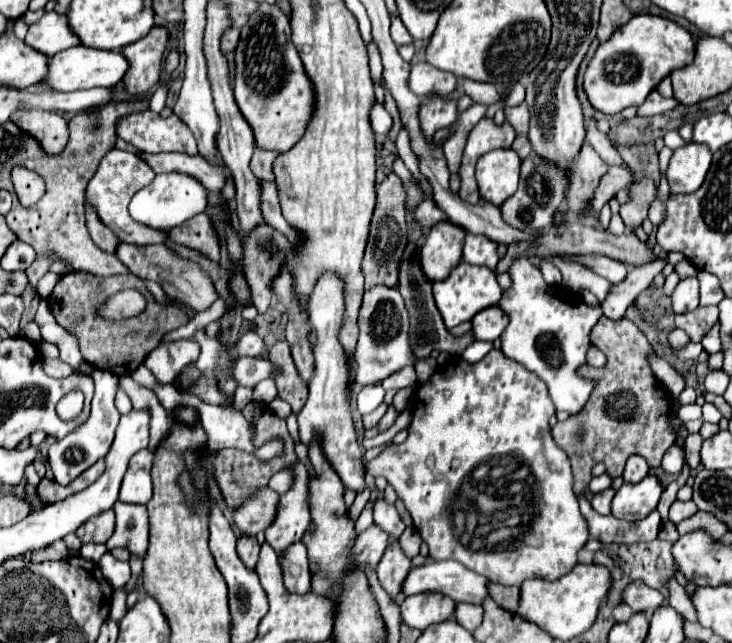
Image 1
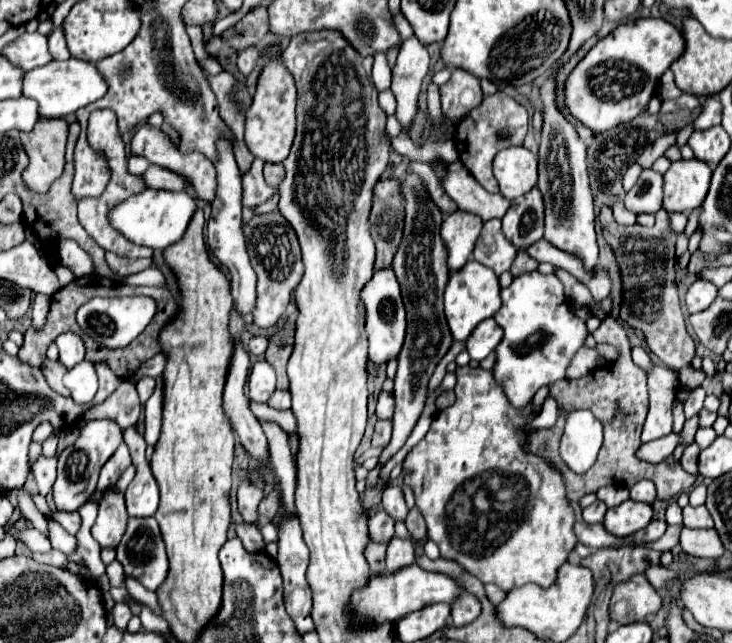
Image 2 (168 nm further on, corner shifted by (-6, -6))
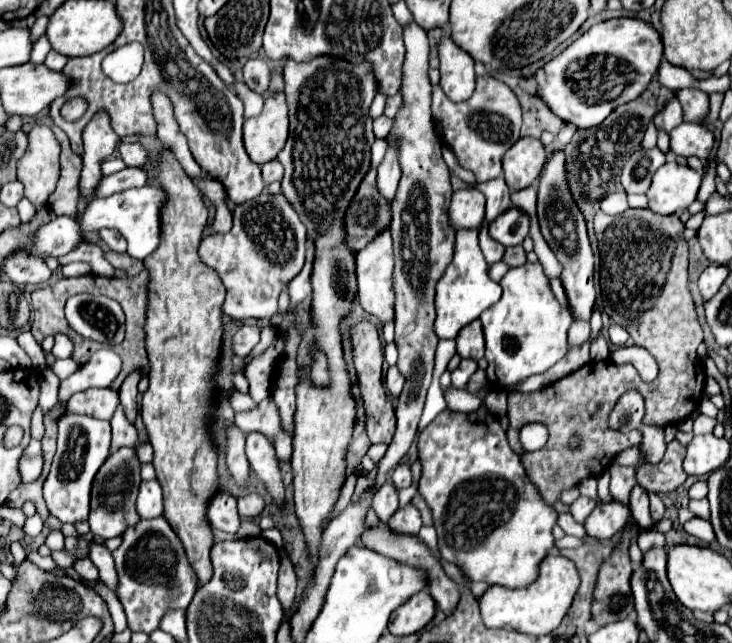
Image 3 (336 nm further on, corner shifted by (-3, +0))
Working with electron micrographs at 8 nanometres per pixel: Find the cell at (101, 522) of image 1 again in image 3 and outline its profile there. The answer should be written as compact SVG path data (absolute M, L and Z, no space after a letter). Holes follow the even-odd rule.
M118 448L114 454L106 458L106 462L100 466L94 482L92 482L92 494L90 494L90 530L98 538L114 538L120 536L128 526L136 526L140 522L140 516L136 512L136 496L140 490L140 468L142 462L136 456L136 448Z

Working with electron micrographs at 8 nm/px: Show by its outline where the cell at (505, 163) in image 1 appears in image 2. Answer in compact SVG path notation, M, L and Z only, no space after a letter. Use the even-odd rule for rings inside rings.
M523 146L501 150L493 160L493 176L507 200L521 198L537 184L537 156Z

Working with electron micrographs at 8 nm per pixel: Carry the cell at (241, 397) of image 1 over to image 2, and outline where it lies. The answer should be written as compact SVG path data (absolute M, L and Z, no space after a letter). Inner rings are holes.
M265 360L257 362L257 366L253 364L251 374L249 374L249 400L251 402L267 402L273 390L275 390L273 368Z

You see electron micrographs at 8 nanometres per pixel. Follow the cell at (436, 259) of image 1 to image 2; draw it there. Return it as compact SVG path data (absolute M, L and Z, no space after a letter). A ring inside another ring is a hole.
M453 212L441 224L441 238L447 248L447 268L455 272L471 258L473 246L481 232L481 218L467 212Z

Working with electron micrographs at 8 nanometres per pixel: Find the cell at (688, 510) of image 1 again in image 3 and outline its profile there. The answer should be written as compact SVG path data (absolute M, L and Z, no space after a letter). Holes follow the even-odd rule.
M690 500L690 510L700 516L700 518L710 518L710 510L708 510L708 500Z

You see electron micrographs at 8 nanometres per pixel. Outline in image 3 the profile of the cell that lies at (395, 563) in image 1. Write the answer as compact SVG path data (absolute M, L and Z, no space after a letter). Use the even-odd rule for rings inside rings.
M408 502L404 508L398 508L394 512L394 516L388 520L388 526L392 526L392 530L404 530L404 534L418 534L422 526L418 508Z

